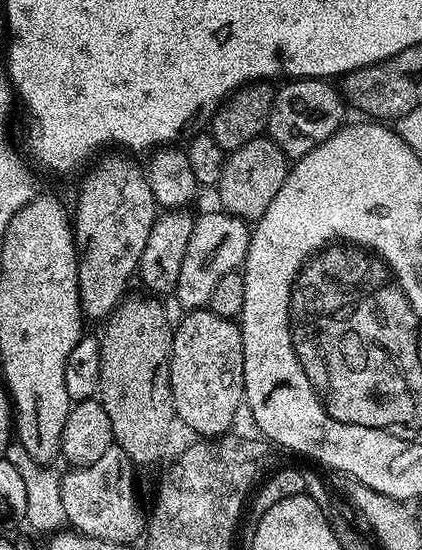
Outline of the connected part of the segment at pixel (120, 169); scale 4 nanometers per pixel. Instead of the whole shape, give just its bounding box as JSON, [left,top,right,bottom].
[72,159,158,320]

